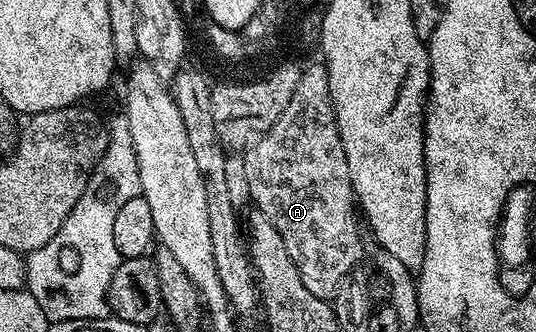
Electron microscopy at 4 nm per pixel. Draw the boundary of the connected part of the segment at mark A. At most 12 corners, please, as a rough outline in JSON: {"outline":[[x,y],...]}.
{"outline":[[324,63],[243,152],[315,298],[361,260]]}

